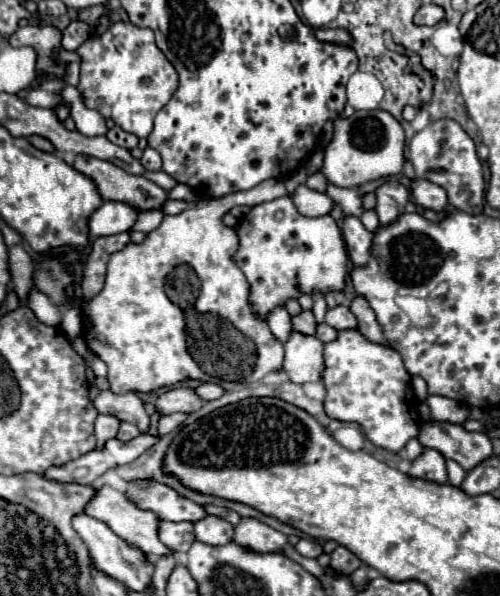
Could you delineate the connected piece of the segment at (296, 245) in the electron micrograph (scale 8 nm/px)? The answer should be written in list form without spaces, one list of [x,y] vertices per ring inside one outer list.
[[[279,197],[255,205],[249,211],[249,215],[239,221],[235,231],[239,237],[235,263],[239,265],[239,269],[249,281],[249,305],[259,319],[267,321],[267,317],[277,307],[285,307],[289,299],[299,299],[301,295],[315,295],[315,293],[327,295],[345,289],[347,275],[349,275],[349,257],[347,257],[341,229],[331,215],[323,215],[315,219],[305,217],[295,209],[291,197]]]

